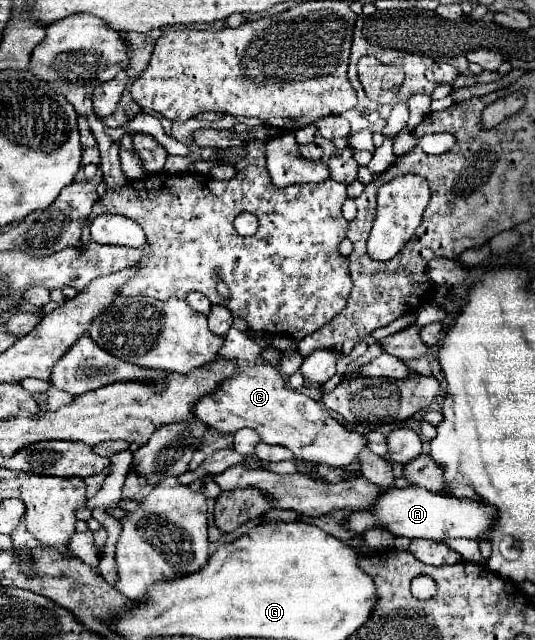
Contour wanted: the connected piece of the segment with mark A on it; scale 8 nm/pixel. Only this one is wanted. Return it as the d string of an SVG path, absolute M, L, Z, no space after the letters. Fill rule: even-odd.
M404 487L404 489L386 489L380 493L378 501L370 509L352 511L346 519L346 529L362 535L368 529L382 527L394 537L408 537L408 539L430 539L430 541L444 541L448 537L466 537L474 539L480 545L480 553L484 559L490 557L490 543L482 541L480 535L490 529L494 523L494 509L480 501L470 499L456 499L444 493L430 493L418 487Z

